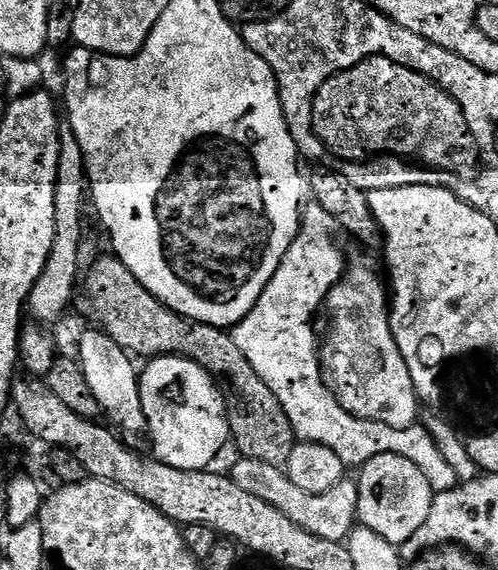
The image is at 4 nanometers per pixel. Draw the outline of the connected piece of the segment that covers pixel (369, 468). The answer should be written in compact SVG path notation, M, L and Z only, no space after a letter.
M377 454L358 469L359 514L362 527L381 534L389 543L401 546L429 518L433 489L421 470L409 458L397 454Z

